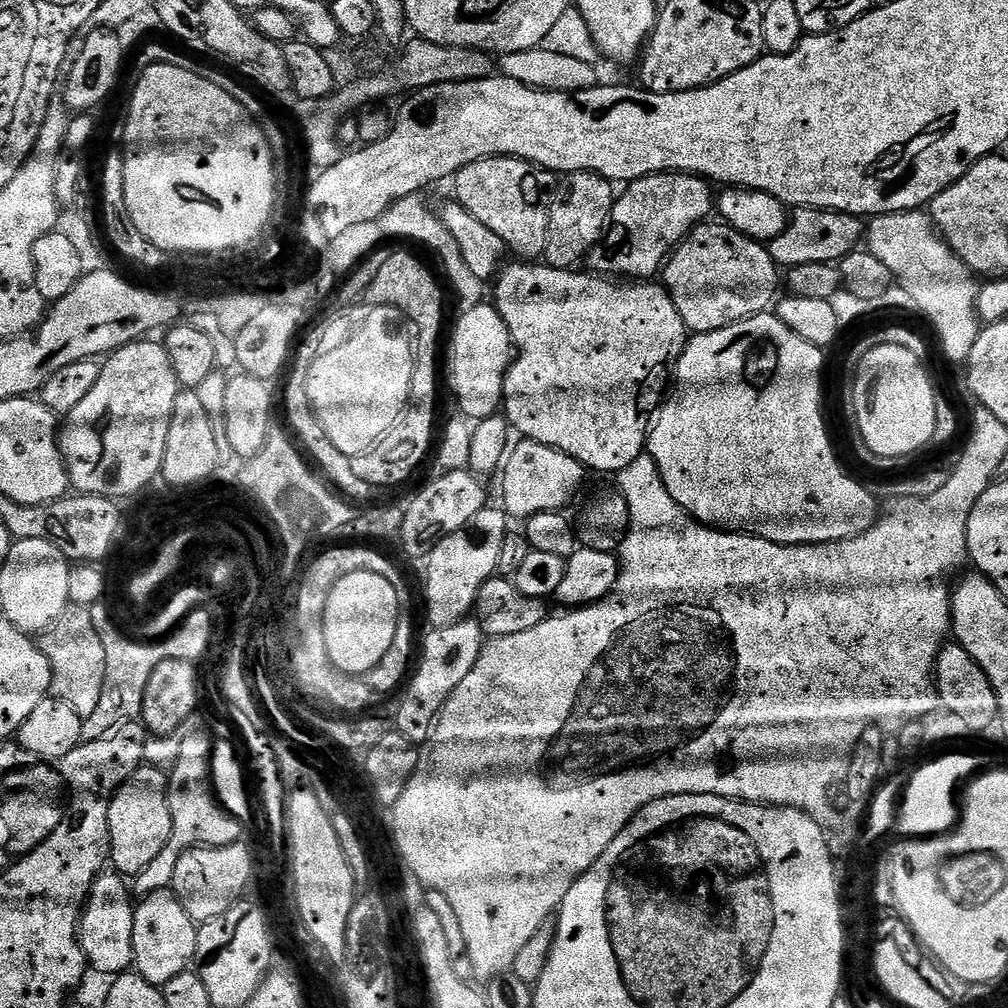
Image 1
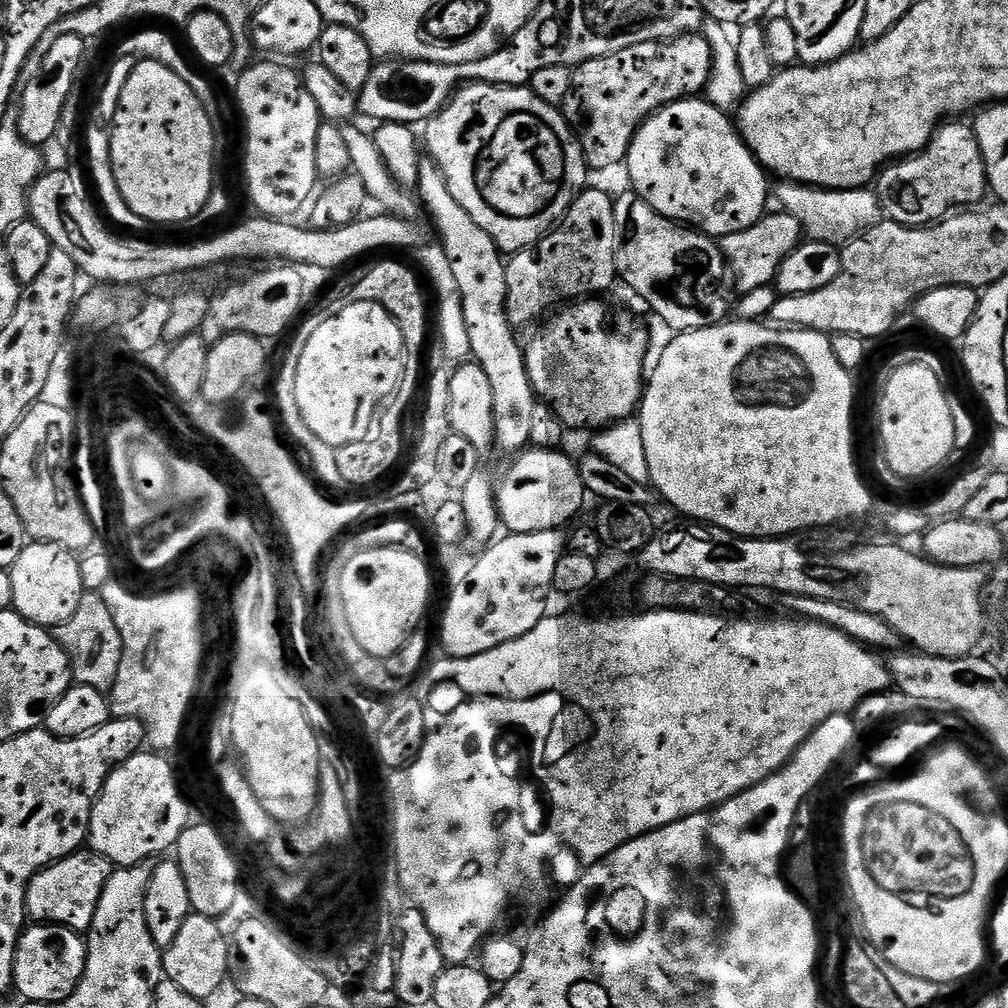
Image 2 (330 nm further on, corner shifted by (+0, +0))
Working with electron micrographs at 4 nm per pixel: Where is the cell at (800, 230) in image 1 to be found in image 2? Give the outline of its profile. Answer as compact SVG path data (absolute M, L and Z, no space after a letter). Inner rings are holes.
M776 210L776 213L765 214L754 226L750 226L741 232L735 232L729 236L723 237L719 241L720 250L724 254L727 267L736 275L736 284L740 287L741 293L759 288L767 288L773 283L786 257L802 243L802 229L798 218L794 218L789 212Z

